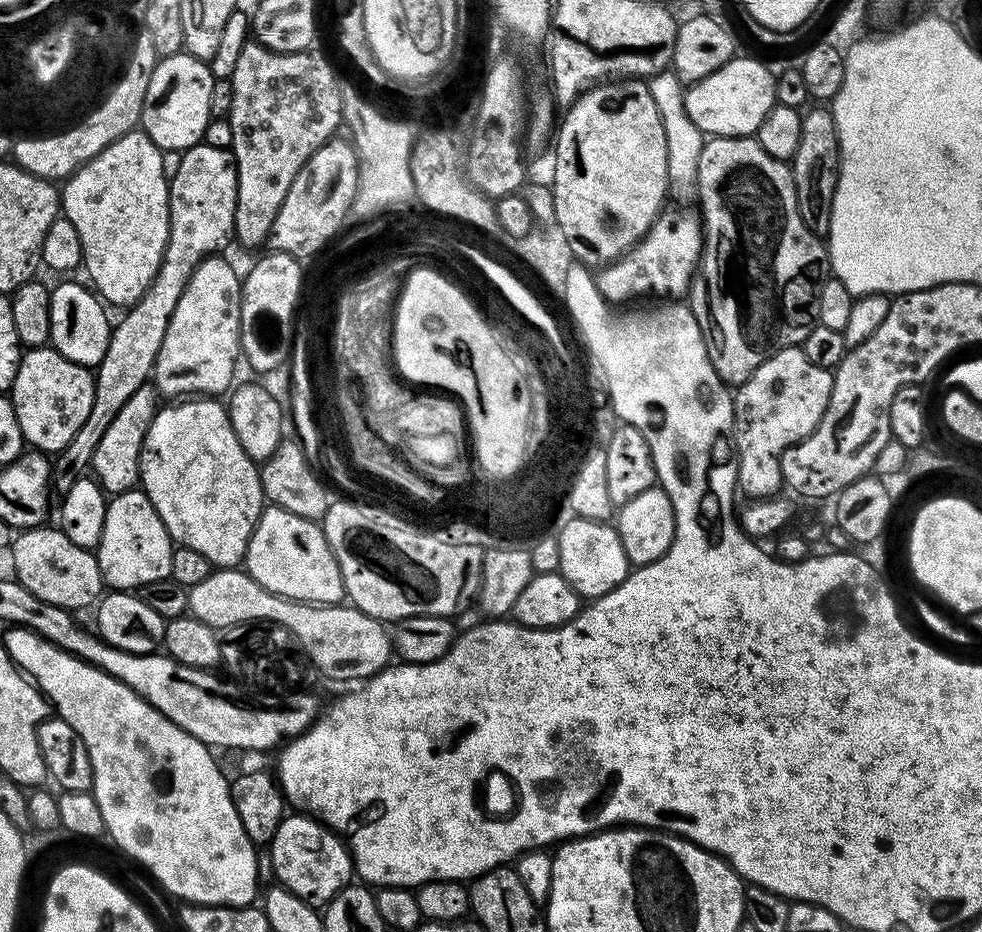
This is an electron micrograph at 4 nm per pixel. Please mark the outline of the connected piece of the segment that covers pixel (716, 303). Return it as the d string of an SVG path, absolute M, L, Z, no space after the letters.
M752 136L705 139L694 192L700 195L698 211L704 226L702 280L704 276L704 296L712 319L703 329L706 350L718 378L726 385L739 386L774 354L803 345L806 334L817 323L818 294L830 279L828 250L825 241L802 222L791 167L766 154Z

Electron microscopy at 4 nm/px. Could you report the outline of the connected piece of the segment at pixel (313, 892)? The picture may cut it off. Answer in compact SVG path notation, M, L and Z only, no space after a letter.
M285 815L278 826L278 834L274 834L270 851L272 872L276 875L275 883L313 906L329 904L334 894L341 892L354 876L352 854L347 843L314 816Z

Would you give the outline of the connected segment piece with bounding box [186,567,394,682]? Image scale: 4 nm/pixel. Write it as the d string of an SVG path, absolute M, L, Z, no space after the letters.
M239 567L221 568L213 570L203 582L198 582L198 586L187 589L188 596L187 611L194 618L206 622L212 628L223 630L233 628L239 624L254 624L257 622L271 622L281 624L286 630L290 630L303 644L308 652L308 657L316 663L317 673L329 676L332 680L356 680L364 682L383 672L389 667L390 661L394 656L394 645L389 629L381 621L364 612L359 612L356 608L347 603L338 604L305 604L302 600L287 600L285 596L274 594L266 590L259 584L253 576L248 575L247 571Z

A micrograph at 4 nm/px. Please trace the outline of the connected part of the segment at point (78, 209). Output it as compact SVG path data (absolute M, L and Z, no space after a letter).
M133 130L126 133L122 138L118 138L102 154L90 158L78 171L72 173L62 184L62 216L74 224L74 229L78 232L81 240L81 254L83 256L82 268L88 271L91 287L98 293L101 301L105 305L117 304L120 310L127 309L133 304L137 304L146 294L146 290L154 282L158 270L162 266L164 251L168 245L168 231L170 230L170 210L168 209L168 189L170 187L169 177L162 166L162 158L165 153L157 144L148 137L143 130Z

